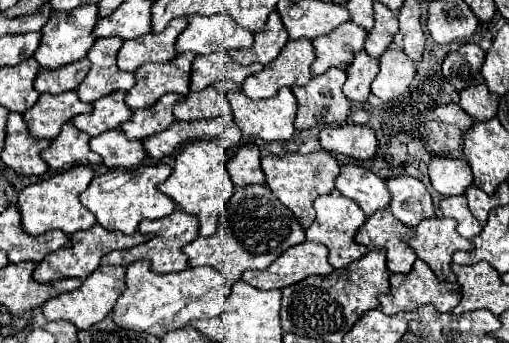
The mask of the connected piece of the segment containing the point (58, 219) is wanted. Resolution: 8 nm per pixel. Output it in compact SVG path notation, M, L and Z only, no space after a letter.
M74 166L66 172L60 172L56 176L50 176L46 180L26 186L18 198L18 210L22 216L24 230L30 236L38 236L48 230L62 230L68 236L78 230L88 230L96 220L94 220L94 214L90 214L80 204L80 192L88 188L92 178L94 178L94 170L90 166Z

